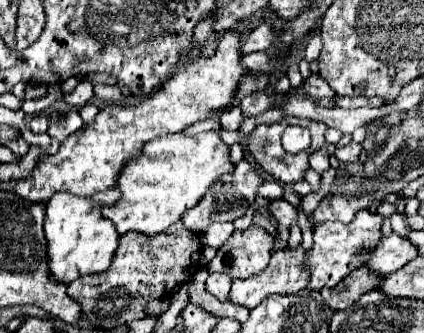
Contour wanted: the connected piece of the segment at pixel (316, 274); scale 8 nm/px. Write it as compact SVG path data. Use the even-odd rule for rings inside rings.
M359 211L359 215L355 215L355 219L349 225L331 221L315 227L313 247L307 251L305 259L305 267L309 269L307 289L321 291L323 287L335 287L351 271L359 269L359 251L363 251L363 247L375 247L375 243L381 239L381 225L383 219L379 215L371 211Z

